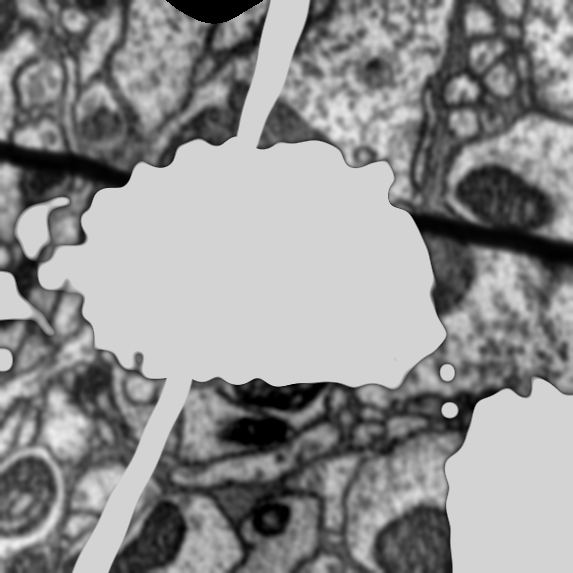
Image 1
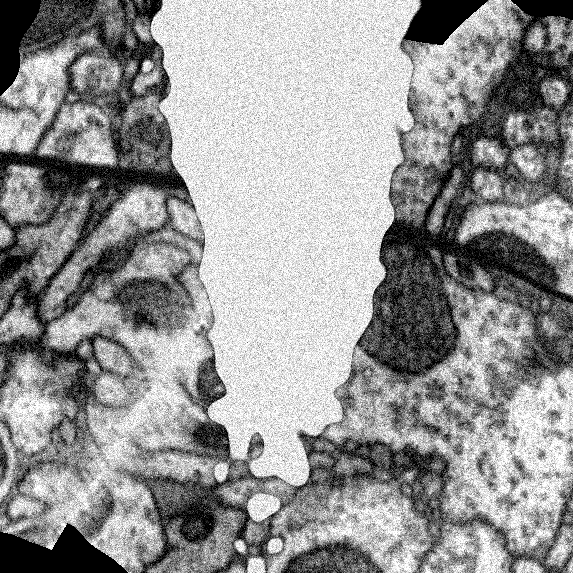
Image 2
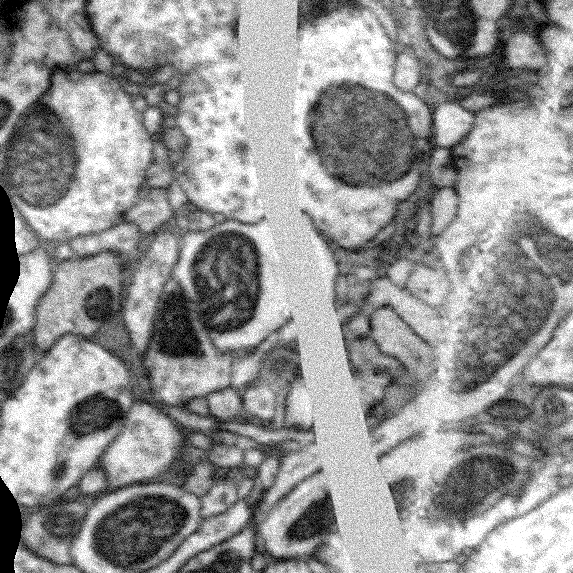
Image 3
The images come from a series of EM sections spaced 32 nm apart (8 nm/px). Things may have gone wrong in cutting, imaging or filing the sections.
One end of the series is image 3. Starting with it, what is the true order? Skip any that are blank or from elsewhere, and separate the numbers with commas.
3, 1, 2

